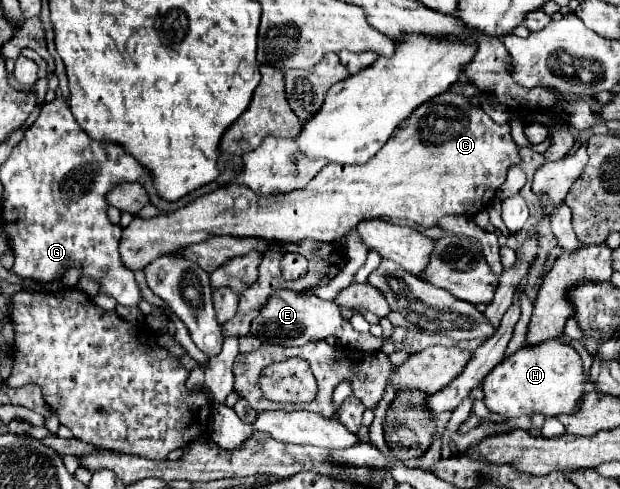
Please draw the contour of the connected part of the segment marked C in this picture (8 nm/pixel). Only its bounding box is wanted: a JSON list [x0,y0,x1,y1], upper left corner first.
[120,93,518,271]

